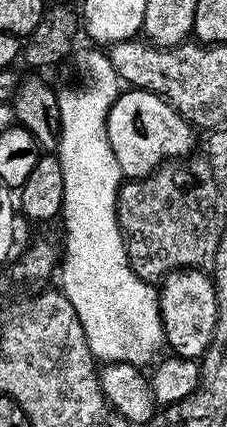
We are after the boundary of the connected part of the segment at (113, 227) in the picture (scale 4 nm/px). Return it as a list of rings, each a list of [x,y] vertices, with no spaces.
[[[106,52],[103,53],[87,53],[80,59],[79,65],[83,68],[83,73],[87,76],[87,82],[79,85],[76,89],[71,89],[68,93],[60,92],[60,135],[57,156],[61,163],[61,175],[65,179],[65,191],[63,192],[63,212],[61,214],[61,222],[67,228],[67,253],[61,257],[61,273],[63,269],[63,285],[61,284],[61,292],[69,299],[69,303],[73,303],[73,311],[77,315],[77,319],[81,323],[81,327],[85,331],[85,339],[87,346],[100,362],[127,362],[138,367],[145,366],[147,360],[154,355],[160,348],[164,348],[163,340],[163,320],[159,314],[159,295],[154,284],[141,280],[139,276],[131,270],[131,264],[127,262],[127,248],[123,242],[123,232],[119,229],[119,216],[117,215],[117,199],[119,198],[119,187],[123,184],[125,178],[121,167],[117,163],[117,155],[113,155],[113,147],[109,147],[109,139],[107,138],[107,116],[111,110],[111,105],[115,102],[115,98],[121,92],[121,82],[117,71],[113,71],[111,58]]]

